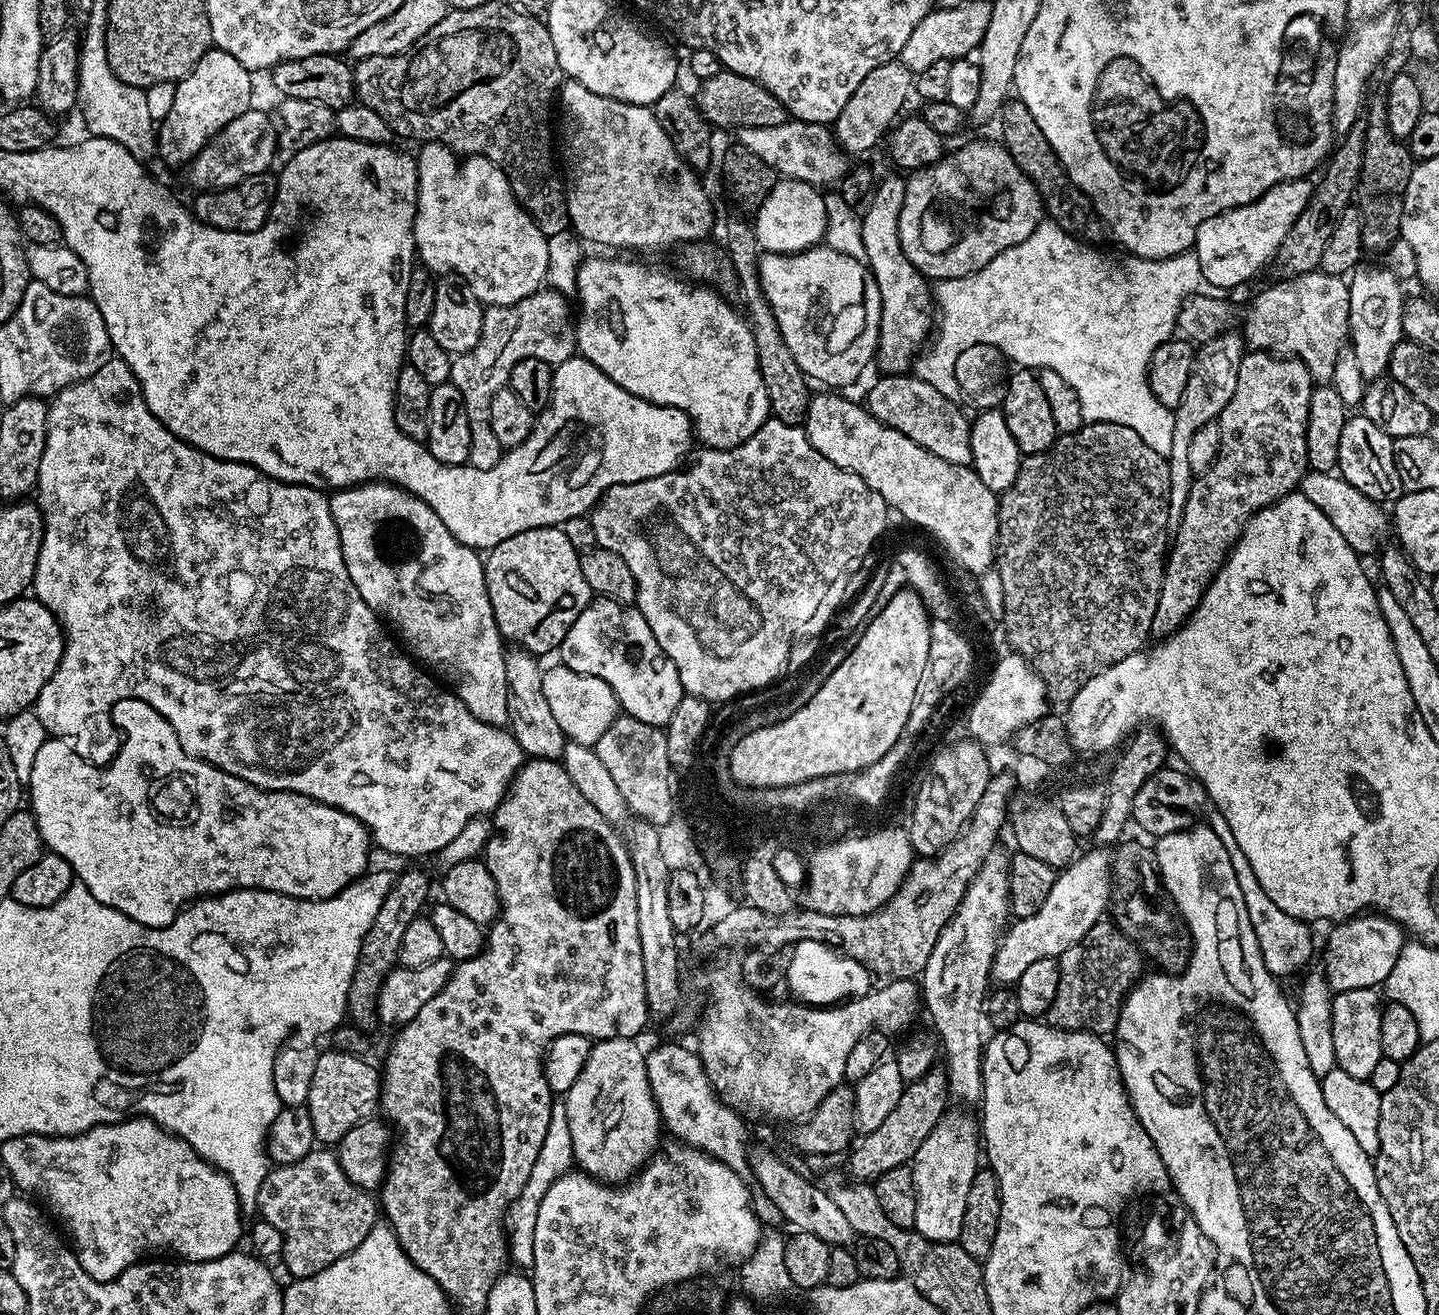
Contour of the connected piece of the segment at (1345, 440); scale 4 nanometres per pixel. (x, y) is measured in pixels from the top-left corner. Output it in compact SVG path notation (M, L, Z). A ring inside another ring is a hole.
M1366 414L1349 415L1342 427L1341 441L1338 447L1338 472L1354 490L1366 494L1366 498L1377 502L1395 502L1404 495L1402 478L1398 474L1396 459L1392 453L1393 437L1388 436L1379 424L1375 424Z

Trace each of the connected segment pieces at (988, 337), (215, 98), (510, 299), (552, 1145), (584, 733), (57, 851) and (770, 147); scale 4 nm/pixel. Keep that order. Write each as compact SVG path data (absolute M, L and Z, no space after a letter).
M1044 218L1041 219L1040 225L1034 230L1034 234L1030 234L1030 238L1026 238L1026 242L1018 242L1018 246L1010 246L1006 250L1002 250L1002 254L998 254L986 266L979 268L977 272L972 272L970 275L962 278L939 281L934 288L934 300L938 305L936 341L934 341L934 336L934 339L931 341L931 344L933 343L932 348L931 344L925 347L922 355L915 361L915 375L919 376L921 380L930 382L930 386L934 386L934 390L938 390L947 396L955 397L958 392L956 387L958 354L962 354L962 350L970 350L970 346L975 344L989 344L1003 352L1011 363L1013 360L1016 366L1019 366L1021 369L1039 370L1041 368L1049 368L1058 374L1062 374L1062 378L1066 378L1066 382L1070 382L1070 386L1074 386L1074 390L1078 394L1078 402L1082 402L1082 414L1085 421L1114 422L1122 426L1130 426L1130 430L1138 430L1138 438L1142 438L1142 442L1146 442L1146 446L1170 450L1174 446L1174 412L1171 407L1165 407L1162 401L1152 393L1149 384L1149 368L1152 355L1160 346L1173 339L1174 333L1178 328L1176 319L1179 318L1180 308L1188 297L1219 297L1222 290L1210 283L1206 278L1206 274L1202 274L1202 266L1198 262L1195 251L1192 250L1177 256L1171 256L1165 260L1128 258L1125 264L1115 264L1110 257L1103 256L1102 253L1095 252L1092 248L1095 247L1091 243L1077 238L1071 232L1067 232L1061 224L1055 224L1051 218Z
M212 46L184 80L176 84L174 106L170 114L158 124L158 156L168 164L188 166L230 122L240 115L236 113L236 64L238 58Z
M443 143L425 144L428 145L418 155L418 215L416 227L412 230L419 263L432 274L438 274L443 268L448 271L445 273L455 274L467 285L471 295L478 297L485 306L510 306L541 291L547 281L548 237L532 221L532 215L517 202L507 174L485 156L469 155L468 161L460 165L456 161L457 153Z
M556 1102L552 1105L550 1130L546 1134L546 1142L538 1154L538 1162L534 1162L534 1170L530 1172L530 1178L526 1182L522 1194L509 1208L506 1217L506 1224L510 1229L510 1260L511 1263L521 1264L521 1266L516 1265L521 1269L531 1269L534 1262L534 1226L538 1222L538 1206L542 1202L546 1190L550 1190L550 1186L556 1178L563 1176L573 1167L573 1164L572 1139L570 1138L570 1126L566 1118L566 1110L563 1103Z
M563 666L547 669L542 678L542 694L546 694L546 702L554 714L558 726L562 726L565 737L574 743L595 746L602 734L610 730L621 711L614 690L602 678L594 678L586 674L578 674Z
M140 703L120 704L115 710L116 721L119 724L126 724L126 732L132 736L128 736L127 740L134 742L136 750L126 750L126 758L124 754L120 756L118 764L120 764L120 804L110 802L108 796L102 796L100 790L92 790L92 786L80 786L78 782L70 782L70 786L62 782L62 772L60 772L60 747L63 746L63 739L48 738L37 752L37 756L33 760L32 773L26 783L28 789L32 791L32 805L30 811L38 822L38 830L44 839L45 849L51 855L66 858L66 862L70 862L75 879L79 883L85 884L90 890L90 894L94 894L94 898L98 898L98 902L102 902L106 906L110 906L115 911L124 912L131 920L136 920L140 924L144 924L148 928L165 928L182 909L206 896L219 896L221 892L235 892L238 888L258 888L267 892L277 892L283 896L293 896L295 900L304 900L304 894L308 890L308 884L304 884L302 880L298 880L298 872L292 874L284 874L284 872L276 872L276 870L258 870L256 862L252 860L252 856L236 856L242 854L244 848L236 846L236 776L231 776L229 772L223 772L221 768L215 768L213 764L208 764L205 760L195 760L192 756L186 754L186 750L182 750L182 746L178 742L178 734L174 734L174 730L170 726L170 722L166 722L156 709Z
M789 118L782 126L739 129L738 136L739 147L758 154L758 158L762 158L762 162L766 162L766 166L770 166L773 172L790 180L823 186L834 183L836 179L839 181L849 171L849 157L836 143L833 129L827 124L811 124L805 120Z

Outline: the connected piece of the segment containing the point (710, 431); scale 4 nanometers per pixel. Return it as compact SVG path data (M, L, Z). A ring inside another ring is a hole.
M588 258L580 265L577 272L576 296L580 300L580 312L584 317L579 317L576 324L576 347L579 355L588 359L594 366L598 366L619 388L625 388L630 394L634 394L643 400L649 400L651 404L659 404L662 408L677 408L688 415L691 420L695 435L709 449L736 448L738 442L738 430L758 431L764 421L769 419L770 411L766 392L766 386L762 382L762 374L758 366L758 354L754 346L752 329L743 315L740 316L731 308L729 301L717 289L705 286L699 282L687 282L683 284L676 276L668 272L659 272L658 269L648 269L644 264L631 264L628 260L593 260Z

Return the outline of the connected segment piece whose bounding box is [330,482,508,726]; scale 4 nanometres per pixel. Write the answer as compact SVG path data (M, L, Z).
M373 482L354 488L342 488L331 493L330 503L332 505L332 517L338 526L338 534L342 542L342 556L346 562L346 570L350 574L354 586L358 586L358 594L362 594L366 606L370 606L370 610L374 610L377 616L383 618L389 625L392 623L400 631L401 637L399 636L399 639L403 641L406 648L406 643L408 643L409 649L407 648L407 651L421 665L431 669L441 681L448 680L444 681L447 687L456 693L456 697L466 705L470 710L470 714L474 714L474 718L478 718L487 724L507 725L508 707L506 706L506 694L508 693L508 687L506 686L506 662L504 661L506 644L501 637L500 628L496 624L494 610L490 606L490 598L486 590L486 582L484 581L484 560L481 553L477 549L467 548L465 544L458 542L454 538L454 534L450 534L450 530L446 530L442 518L438 518L438 514L434 514L434 510L430 510L430 506L426 506L426 502L422 502L416 496L405 492L402 488L397 488L395 484Z

